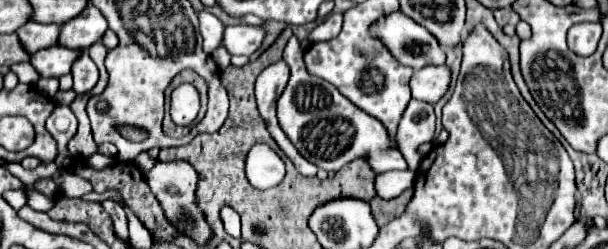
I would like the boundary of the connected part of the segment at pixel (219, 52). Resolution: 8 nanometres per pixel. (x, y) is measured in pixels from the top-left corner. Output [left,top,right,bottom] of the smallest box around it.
[212,46,230,70]

